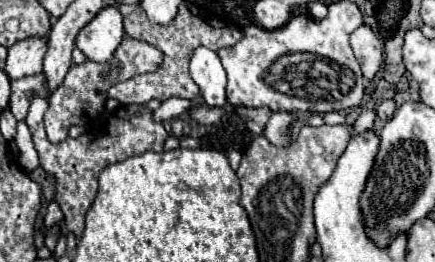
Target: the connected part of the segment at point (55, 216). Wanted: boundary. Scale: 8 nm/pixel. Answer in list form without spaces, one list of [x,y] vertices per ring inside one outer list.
[[[53,199],[47,207],[47,213],[45,213],[45,227],[49,229],[53,223],[61,223],[63,221],[63,211],[59,207],[59,203]]]

